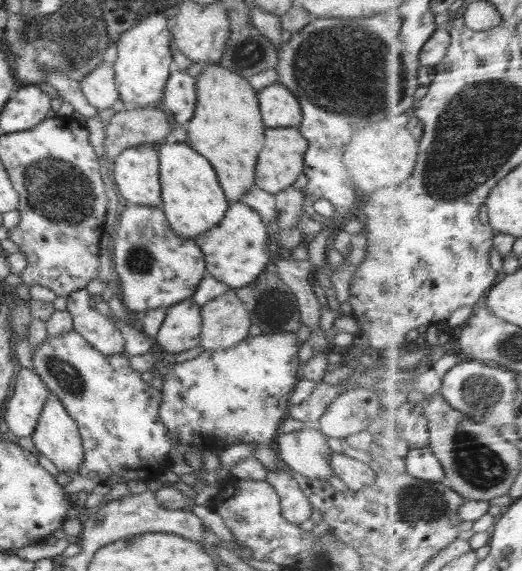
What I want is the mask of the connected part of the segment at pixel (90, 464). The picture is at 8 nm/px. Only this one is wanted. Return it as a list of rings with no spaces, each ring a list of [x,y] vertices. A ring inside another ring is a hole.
[[[67,331],[64,335],[47,335],[44,342],[34,352],[35,372],[46,384],[68,415],[76,422],[82,438],[84,457],[77,473],[88,479],[104,482],[112,475],[126,481],[140,479],[147,481],[152,477],[162,477],[171,467],[168,453],[177,443],[175,437],[166,429],[159,416],[161,391],[144,382],[141,374],[130,367],[129,355],[124,351],[112,357],[94,349],[77,331]]]

